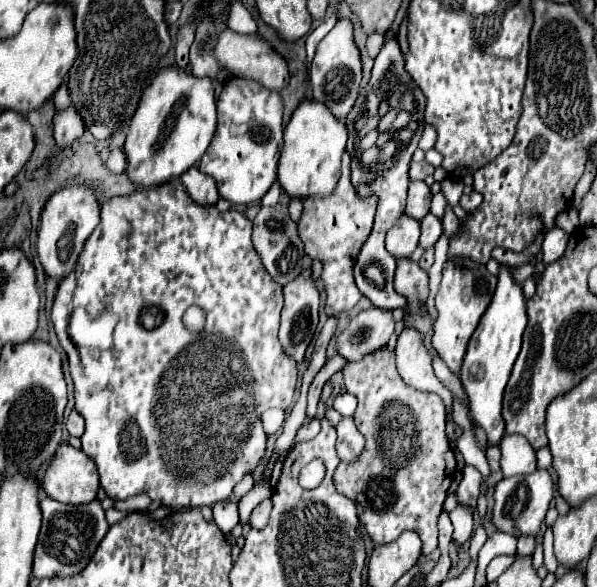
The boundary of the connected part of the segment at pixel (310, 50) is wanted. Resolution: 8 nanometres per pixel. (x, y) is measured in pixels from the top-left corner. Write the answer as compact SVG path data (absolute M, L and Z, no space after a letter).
M331 16L331 18L327 18L321 26L317 26L309 36L307 36L307 68L311 66L311 62L313 62L313 56L315 56L315 46L319 44L319 40L335 26L335 22L337 22L337 16Z

